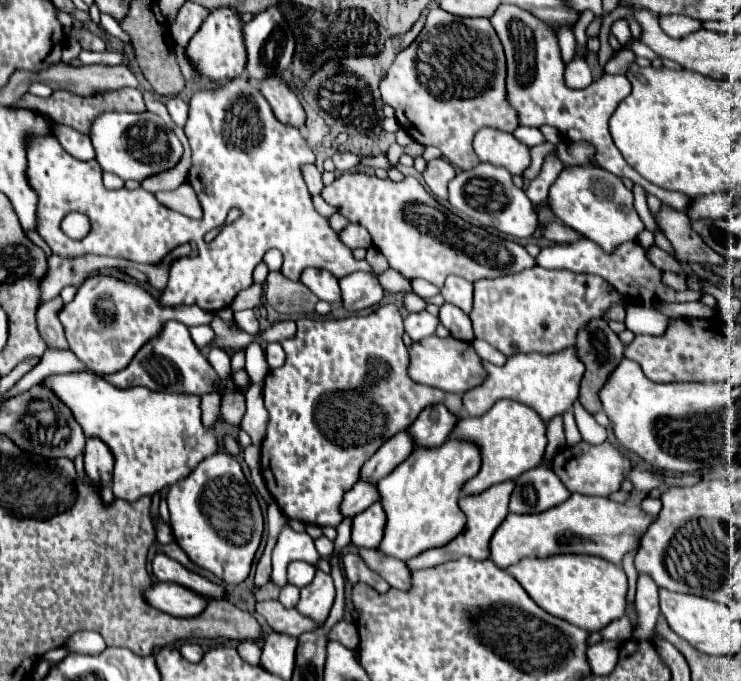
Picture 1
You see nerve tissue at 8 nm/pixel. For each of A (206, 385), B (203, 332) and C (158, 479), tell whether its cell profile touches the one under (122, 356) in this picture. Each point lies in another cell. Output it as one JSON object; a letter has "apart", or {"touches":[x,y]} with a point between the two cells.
{"A":{"touches":[146,342]},"B":{"touches":[198,325]},"C":{"touches":[93,372]}}

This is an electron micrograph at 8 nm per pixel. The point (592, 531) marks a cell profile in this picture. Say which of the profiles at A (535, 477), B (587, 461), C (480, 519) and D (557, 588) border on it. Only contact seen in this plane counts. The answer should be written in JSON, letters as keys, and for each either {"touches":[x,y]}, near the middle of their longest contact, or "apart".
{"A":{"touches":[540,512]},"B":{"touches":[589,495]},"C":{"touches":[493,534]},"D":{"touches":[566,553]}}

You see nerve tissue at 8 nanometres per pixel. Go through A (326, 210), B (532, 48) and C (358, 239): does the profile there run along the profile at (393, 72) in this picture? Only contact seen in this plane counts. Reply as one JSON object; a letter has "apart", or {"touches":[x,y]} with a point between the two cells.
{"A":"apart","B":{"touches":[506,72]},"C":"apart"}

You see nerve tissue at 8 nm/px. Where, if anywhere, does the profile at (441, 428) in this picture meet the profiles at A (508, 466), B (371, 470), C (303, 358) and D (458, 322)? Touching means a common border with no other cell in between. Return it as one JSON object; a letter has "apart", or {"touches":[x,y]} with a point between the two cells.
{"A":{"touches":[454,426]},"B":{"touches":[412,437]},"C":{"touches":[431,405]},"D":"apart"}

